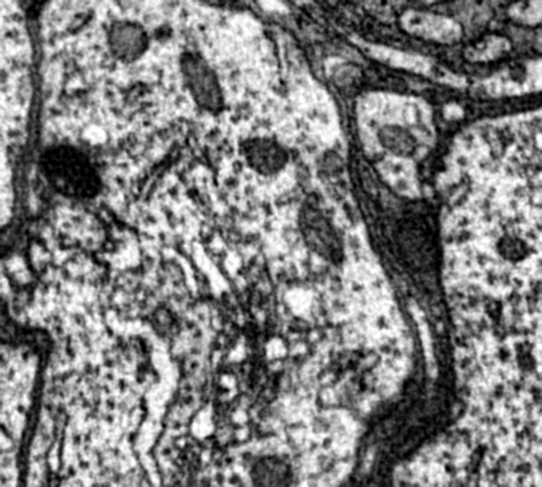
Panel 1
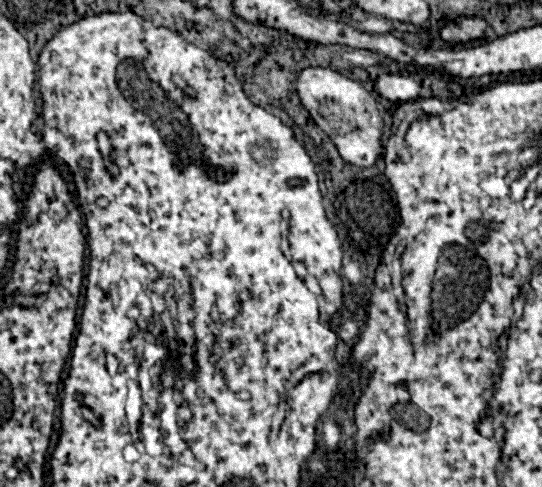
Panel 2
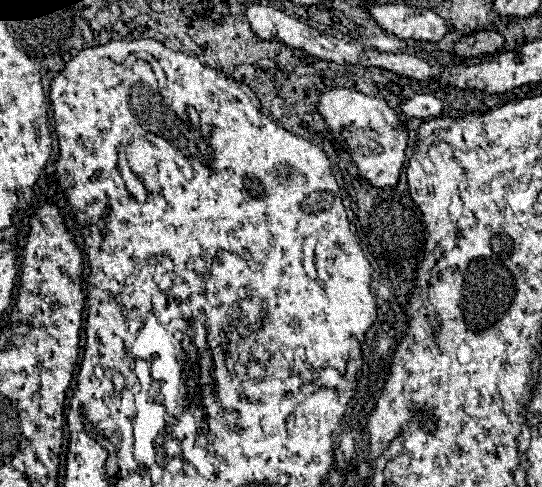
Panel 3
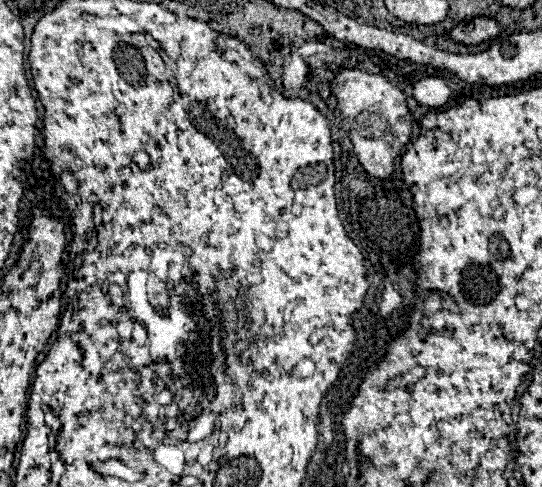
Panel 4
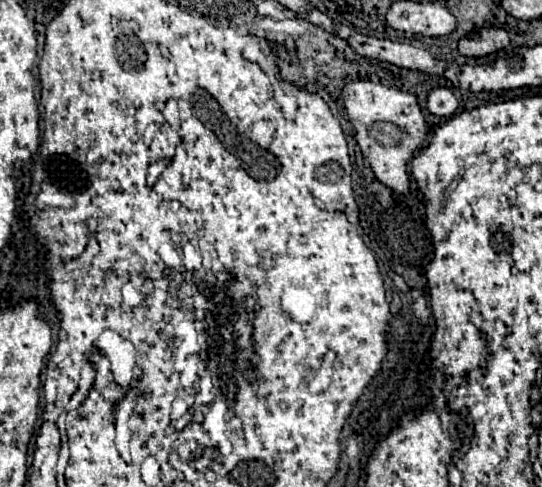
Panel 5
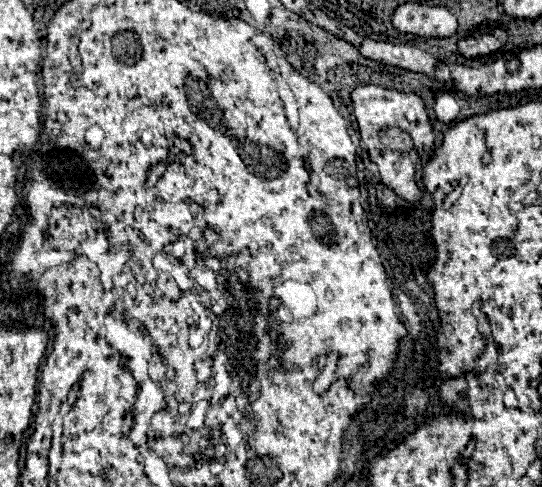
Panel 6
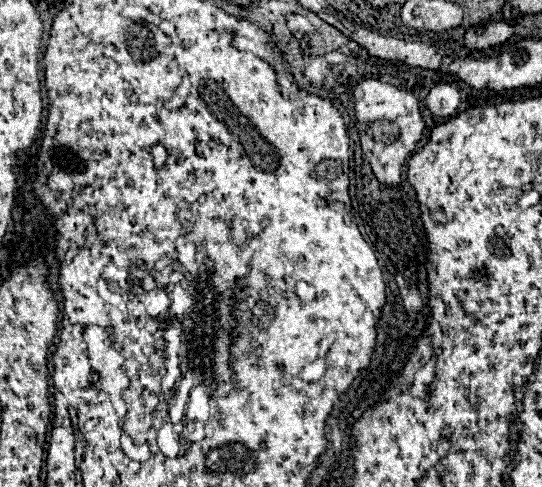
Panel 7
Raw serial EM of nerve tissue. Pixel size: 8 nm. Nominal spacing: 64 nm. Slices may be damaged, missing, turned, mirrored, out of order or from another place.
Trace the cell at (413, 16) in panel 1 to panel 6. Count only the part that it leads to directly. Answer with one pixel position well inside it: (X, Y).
(426, 21)

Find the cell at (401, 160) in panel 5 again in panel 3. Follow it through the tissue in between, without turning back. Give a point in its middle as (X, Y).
(370, 131)

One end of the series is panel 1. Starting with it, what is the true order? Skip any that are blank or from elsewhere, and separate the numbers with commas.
1, 6, 5, 7, 4, 3, 2

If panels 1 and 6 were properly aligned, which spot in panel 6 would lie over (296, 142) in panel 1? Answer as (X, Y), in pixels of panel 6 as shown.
(303, 147)

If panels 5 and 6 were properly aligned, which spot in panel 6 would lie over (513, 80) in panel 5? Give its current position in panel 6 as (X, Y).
(511, 82)

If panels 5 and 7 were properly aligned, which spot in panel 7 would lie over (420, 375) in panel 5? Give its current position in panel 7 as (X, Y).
(417, 372)

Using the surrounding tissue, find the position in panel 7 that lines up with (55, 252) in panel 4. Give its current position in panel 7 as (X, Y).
(48, 247)

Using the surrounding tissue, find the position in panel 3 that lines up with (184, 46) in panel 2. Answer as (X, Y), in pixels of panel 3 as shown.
(198, 73)

